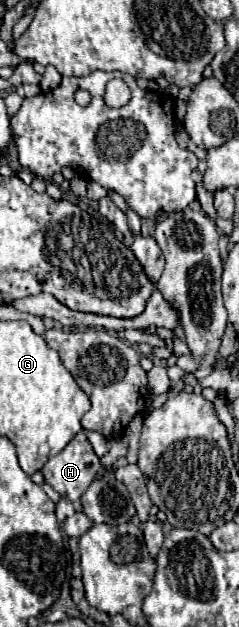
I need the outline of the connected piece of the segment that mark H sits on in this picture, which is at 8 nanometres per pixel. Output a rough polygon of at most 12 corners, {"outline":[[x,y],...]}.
{"outline":[[80,433],[42,473],[62,497],[76,501],[100,469]]}

